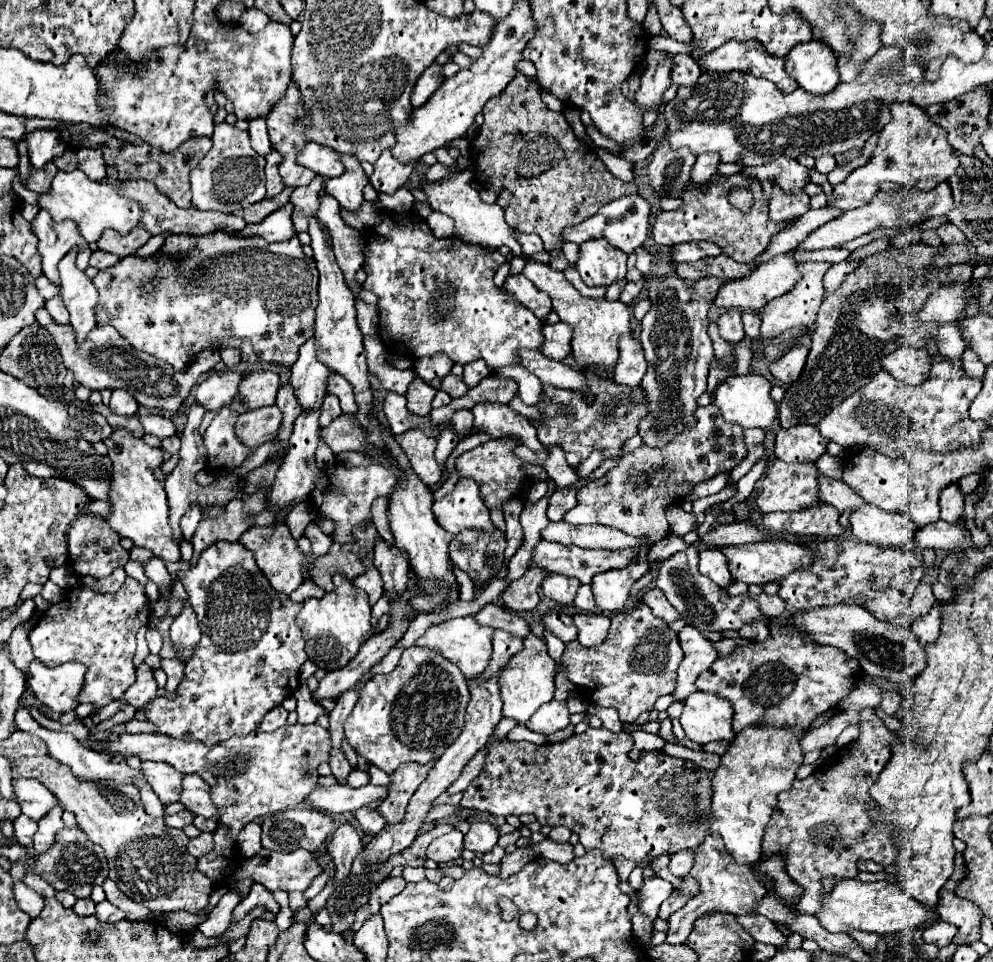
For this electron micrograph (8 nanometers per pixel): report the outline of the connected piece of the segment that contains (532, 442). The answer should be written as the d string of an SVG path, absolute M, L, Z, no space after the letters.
M478 402L472 408L472 414L474 414L474 428L480 432L492 434L494 438L514 434L532 452L546 452L546 454L550 452L548 446L540 444L534 426L530 426L528 420L522 414L514 412L510 406L496 402Z

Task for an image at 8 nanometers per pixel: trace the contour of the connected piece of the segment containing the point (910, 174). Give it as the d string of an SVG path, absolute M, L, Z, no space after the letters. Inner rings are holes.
M892 102L890 114L892 120L884 126L878 138L874 158L864 168L852 172L842 184L834 186L834 200L830 200L826 206L836 206L844 212L854 210L872 200L872 196L878 192L880 182L894 182L900 186L912 186L928 192L956 172L956 168L960 166L958 152L948 146L946 130L942 126L936 126L936 122L928 118L924 108L904 102Z

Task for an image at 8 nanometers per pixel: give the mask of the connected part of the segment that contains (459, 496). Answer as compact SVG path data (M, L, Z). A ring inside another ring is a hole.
M460 478L450 494L434 502L432 510L436 522L452 534L458 534L464 528L494 528L494 524L490 522L488 508L480 498L480 488L476 482L472 482L472 478Z

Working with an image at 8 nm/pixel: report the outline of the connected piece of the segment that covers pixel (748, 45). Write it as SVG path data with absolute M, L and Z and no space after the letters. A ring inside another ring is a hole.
M730 40L724 46L716 48L714 52L706 54L700 60L702 70L714 72L728 72L728 70L742 70L750 72L758 78L766 78L774 82L784 94L794 92L798 88L796 82L784 70L784 58L770 56L766 48L758 40Z

